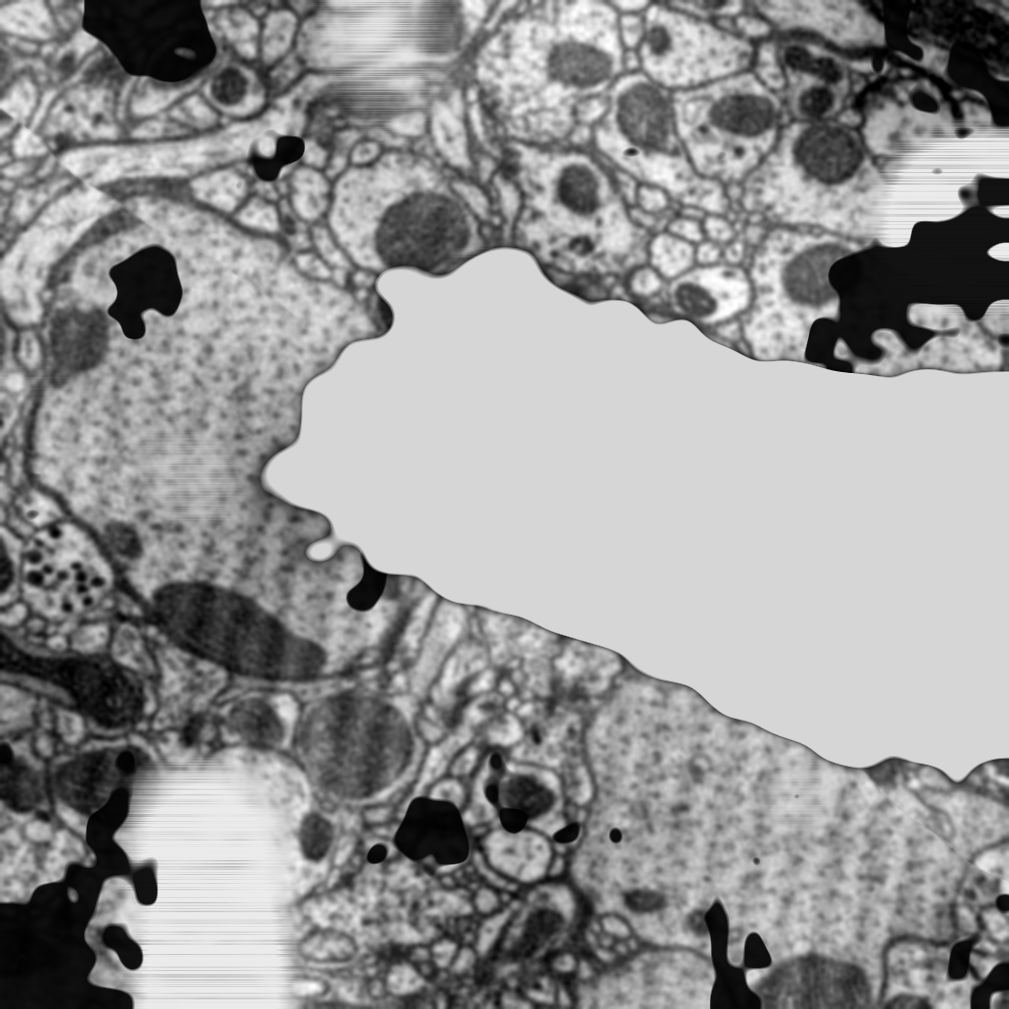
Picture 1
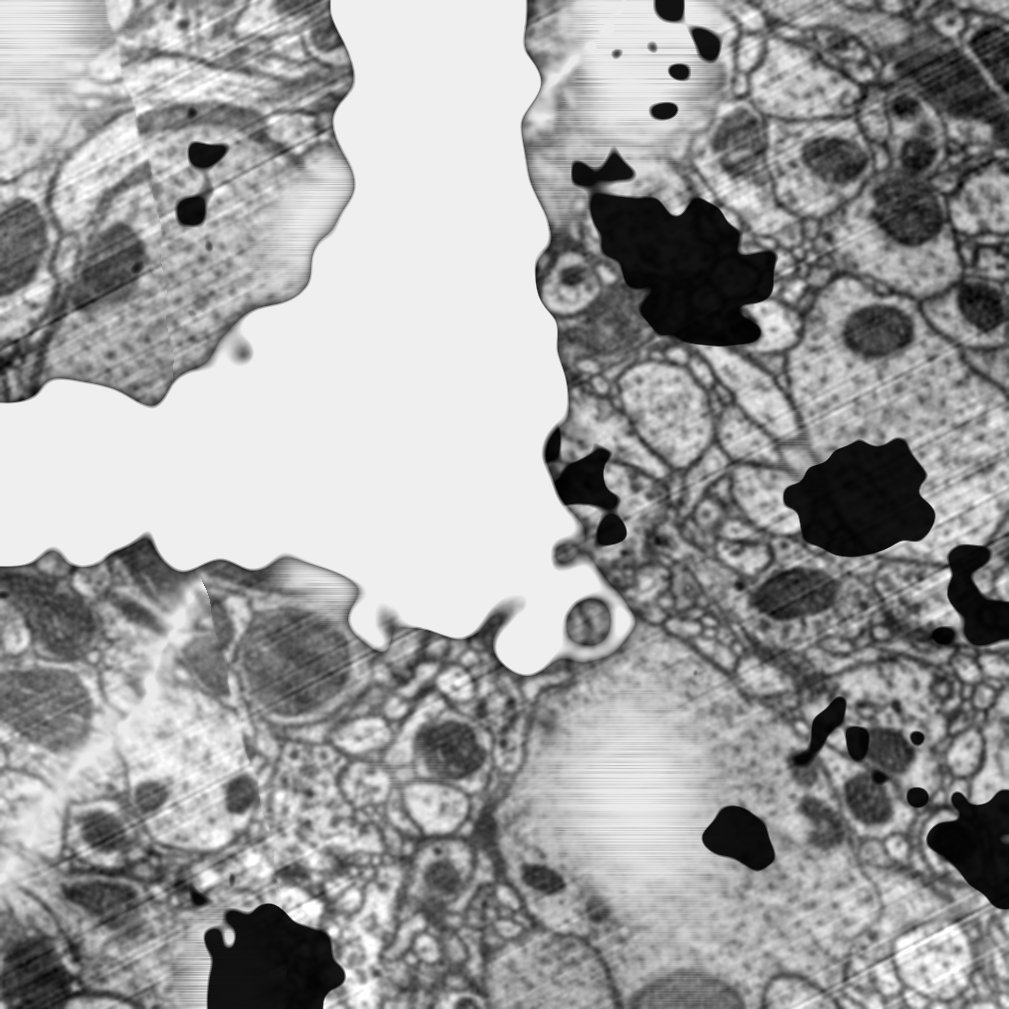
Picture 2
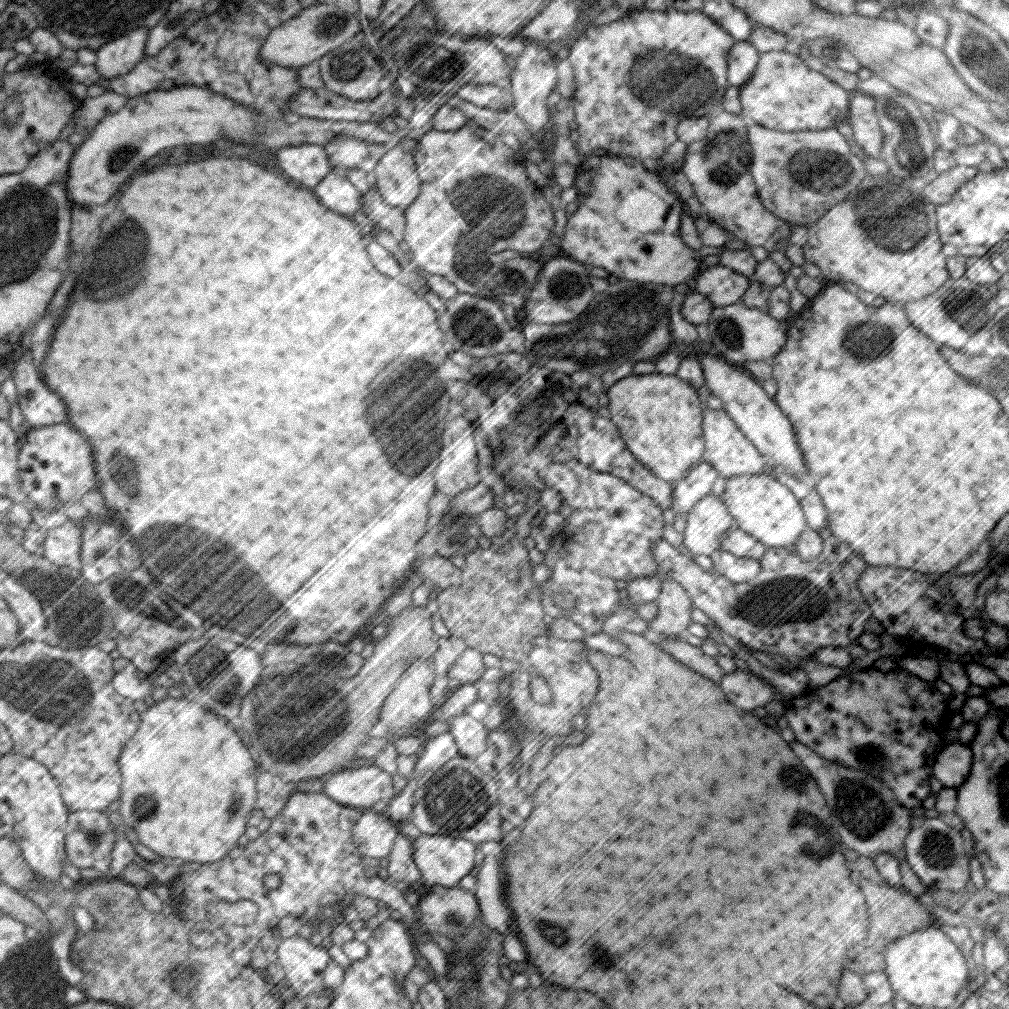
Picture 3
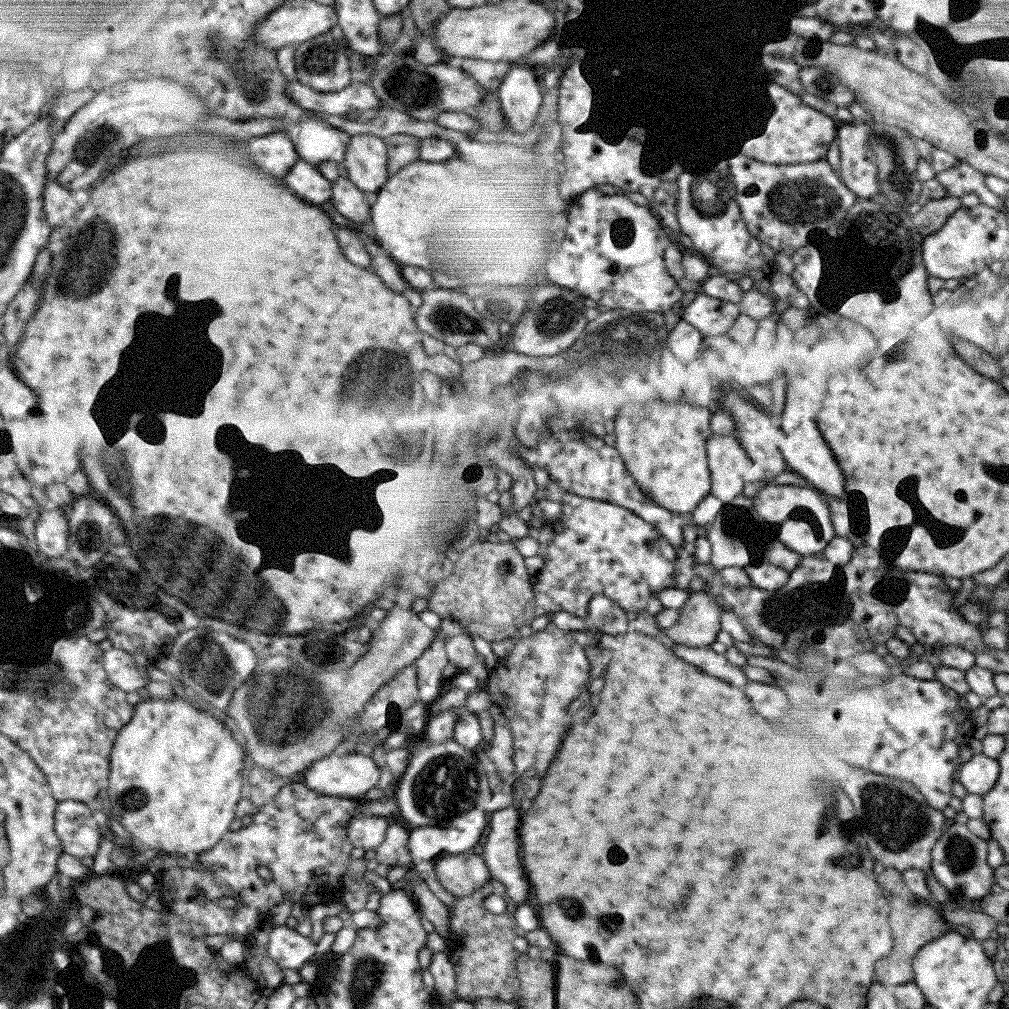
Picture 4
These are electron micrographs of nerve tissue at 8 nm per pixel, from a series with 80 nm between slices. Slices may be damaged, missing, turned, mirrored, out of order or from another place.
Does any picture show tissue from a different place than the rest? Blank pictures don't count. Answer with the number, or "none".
none

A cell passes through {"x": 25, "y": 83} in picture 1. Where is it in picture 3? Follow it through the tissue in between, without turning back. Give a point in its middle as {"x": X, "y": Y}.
{"x": 120, "y": 58}

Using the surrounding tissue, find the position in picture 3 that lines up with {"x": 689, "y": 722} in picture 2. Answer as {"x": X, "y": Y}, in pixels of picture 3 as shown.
{"x": 679, "y": 733}

